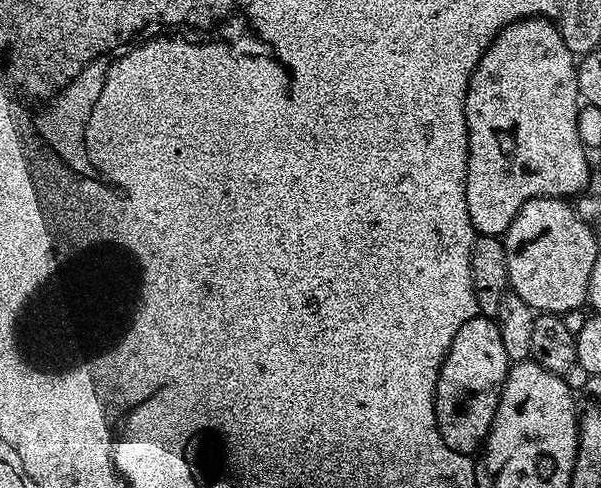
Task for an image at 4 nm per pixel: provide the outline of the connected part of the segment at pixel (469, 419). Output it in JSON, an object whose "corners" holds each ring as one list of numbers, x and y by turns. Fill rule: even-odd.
{"corners":[[482,316,470,318,453,336,453,344,449,344,449,352,443,358,443,363,437,376,435,385,435,419,437,428,441,432,441,440,449,444,462,454,474,455,475,449,486,443,487,435,491,432,493,416,497,412,499,397,503,391,503,385,507,379,509,359,505,352,505,344,501,344,501,332,498,321]]}

